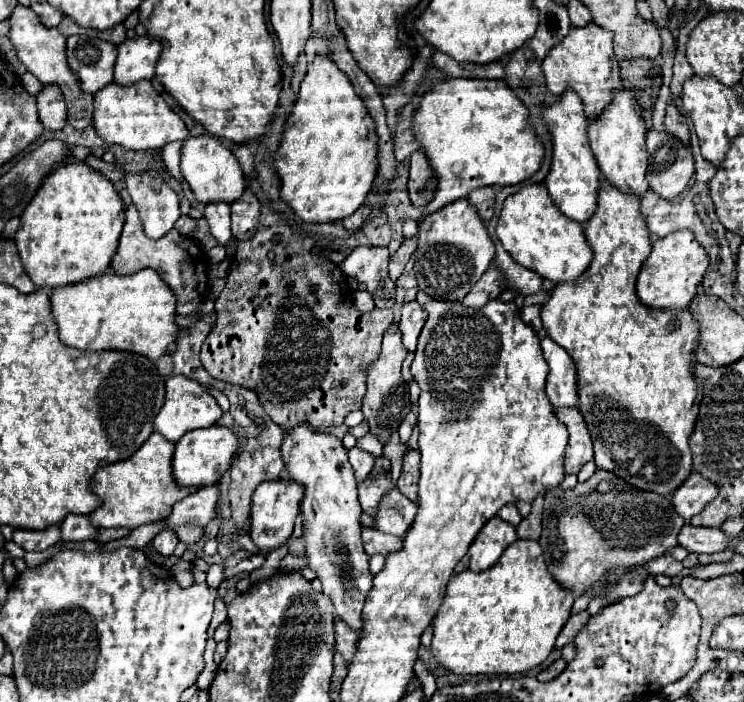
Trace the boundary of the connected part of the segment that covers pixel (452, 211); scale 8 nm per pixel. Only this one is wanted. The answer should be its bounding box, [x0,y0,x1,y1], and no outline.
[414,198,494,302]

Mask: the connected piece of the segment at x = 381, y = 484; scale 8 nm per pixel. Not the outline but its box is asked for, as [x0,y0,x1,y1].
[358,474,392,516]

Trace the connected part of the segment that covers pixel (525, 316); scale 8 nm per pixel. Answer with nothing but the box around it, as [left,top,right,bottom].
[520,306,542,330]

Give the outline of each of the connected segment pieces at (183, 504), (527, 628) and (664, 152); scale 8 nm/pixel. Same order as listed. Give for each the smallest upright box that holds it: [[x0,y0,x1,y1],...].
[[160,486,218,526],[432,540,574,674],[648,130,694,202]]

